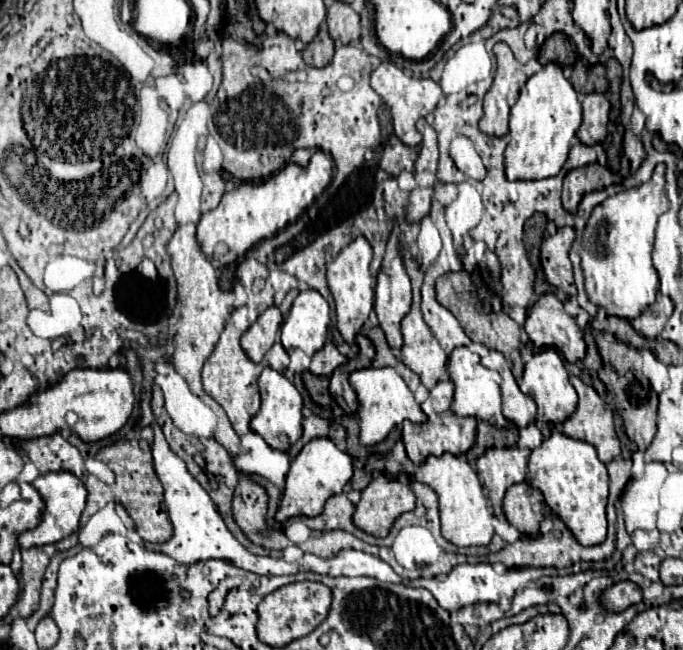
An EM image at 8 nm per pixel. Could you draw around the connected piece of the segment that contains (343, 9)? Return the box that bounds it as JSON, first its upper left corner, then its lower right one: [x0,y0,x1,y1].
[326,1,362,45]

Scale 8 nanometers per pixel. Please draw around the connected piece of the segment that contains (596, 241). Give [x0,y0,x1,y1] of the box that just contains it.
[582,171,666,319]

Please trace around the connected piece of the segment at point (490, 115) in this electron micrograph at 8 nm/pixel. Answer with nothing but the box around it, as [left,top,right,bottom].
[480,43,528,137]

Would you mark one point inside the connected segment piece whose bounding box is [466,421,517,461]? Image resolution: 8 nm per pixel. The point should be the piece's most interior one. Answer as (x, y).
(489, 435)

